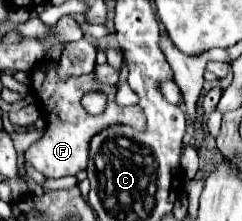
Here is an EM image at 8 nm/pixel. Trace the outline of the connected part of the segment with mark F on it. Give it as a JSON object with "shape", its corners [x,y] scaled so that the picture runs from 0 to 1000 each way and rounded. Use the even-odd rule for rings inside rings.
{"shape":[[[174,276],[174,285],[149,285],[149,303],[132,312],[124,339],[132,339],[124,412],[149,439],[149,466],[165,484],[165,502],[182,511],[198,566],[190,566],[182,620],[107,683],[107,738],[124,738],[140,765],[157,765],[182,801],[273,801],[273,792],[314,792],[322,774],[355,765],[372,629],[397,602],[413,602],[421,584],[438,584],[455,566],[537,566],[537,575],[587,593],[603,566],[587,493],[562,475],[488,484],[471,466],[479,403],[463,385],[421,385],[397,357],[380,357],[388,330],[339,339],[339,348],[289,348],[281,367],[248,367],[231,339],[231,285]],[[372,412],[438,421],[438,502],[430,511],[372,520],[339,484],[339,439],[347,439],[347,421],[372,421]]]}

